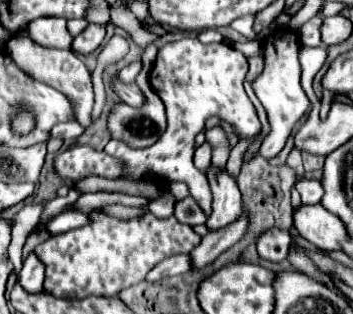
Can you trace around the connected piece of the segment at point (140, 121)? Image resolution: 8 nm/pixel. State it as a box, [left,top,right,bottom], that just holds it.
[107,44,167,147]

